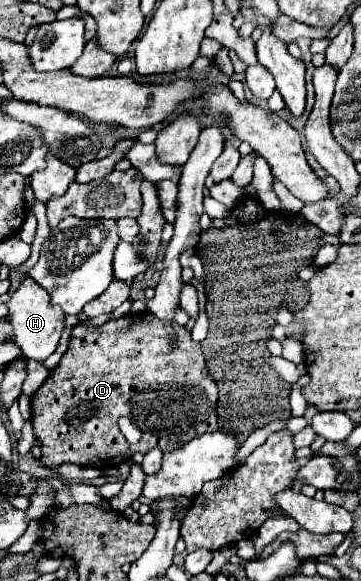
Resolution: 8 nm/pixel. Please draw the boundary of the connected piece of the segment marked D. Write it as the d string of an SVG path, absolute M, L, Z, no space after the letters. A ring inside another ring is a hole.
M149 311L127 313L119 319L109 319L99 327L77 325L59 365L31 397L31 425L43 449L39 461L47 469L75 463L105 471L131 459L137 451L147 453L155 447L173 451L203 433L217 431L217 385L207 373L201 345L191 339L185 327L175 327L175 333L177 347L171 347L171 335L167 333L165 323ZM123 415L131 417L143 431L143 439L137 445L127 443L117 427L117 419Z

